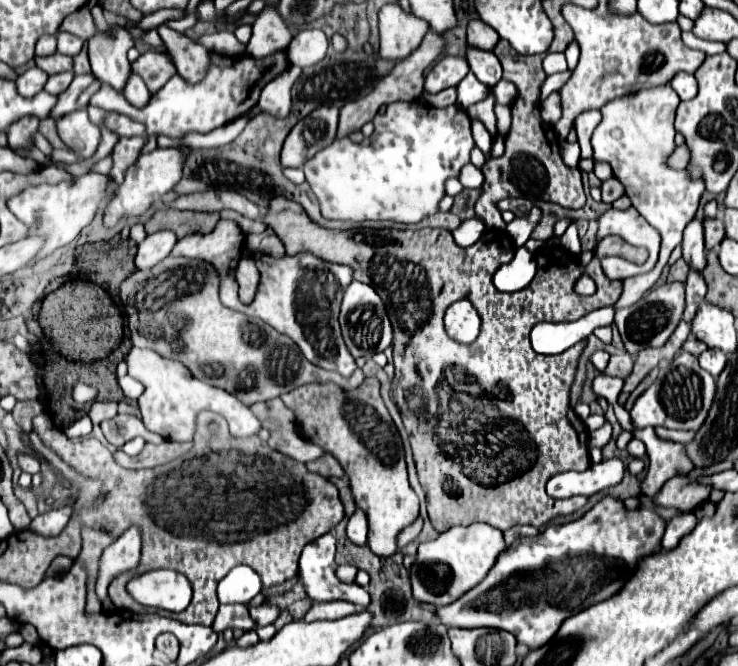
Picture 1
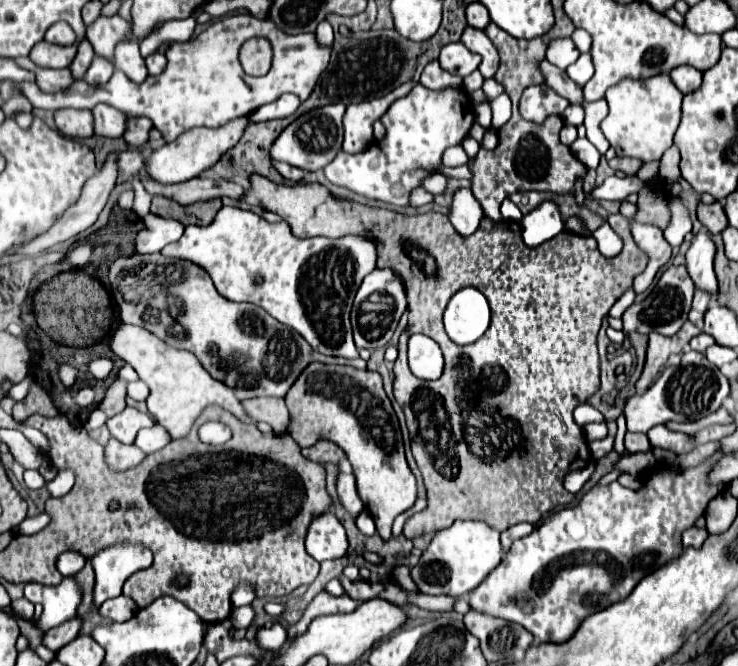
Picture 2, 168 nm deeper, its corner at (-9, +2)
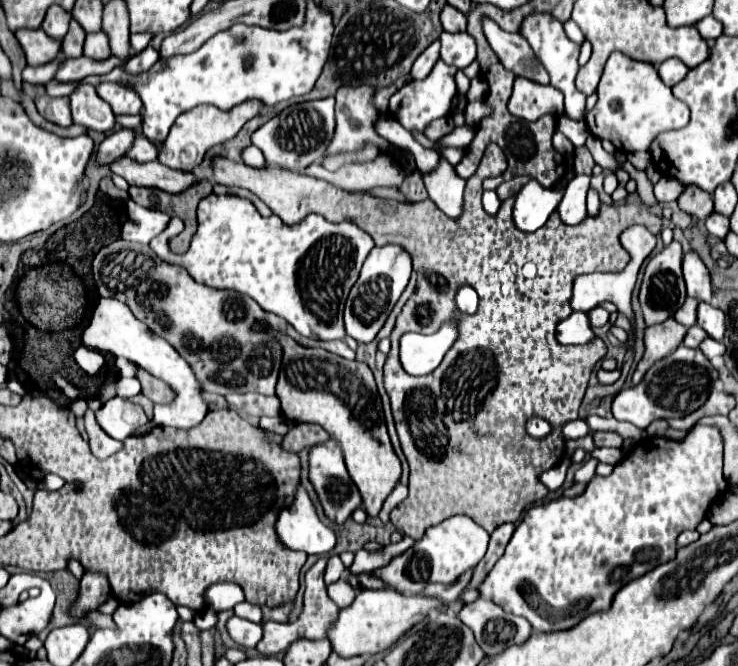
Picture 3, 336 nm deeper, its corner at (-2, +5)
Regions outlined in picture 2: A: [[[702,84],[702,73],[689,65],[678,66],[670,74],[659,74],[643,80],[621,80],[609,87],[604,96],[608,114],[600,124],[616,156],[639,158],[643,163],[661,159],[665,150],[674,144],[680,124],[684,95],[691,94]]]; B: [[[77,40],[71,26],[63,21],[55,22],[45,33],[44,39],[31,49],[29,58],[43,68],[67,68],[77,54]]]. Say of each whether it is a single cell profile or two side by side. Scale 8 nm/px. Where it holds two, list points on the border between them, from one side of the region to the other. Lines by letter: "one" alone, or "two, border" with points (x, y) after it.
A: two, border (668, 74), (674, 85), (684, 94)
B: two, border (44, 38), (46, 41), (58, 45), (75, 45)

